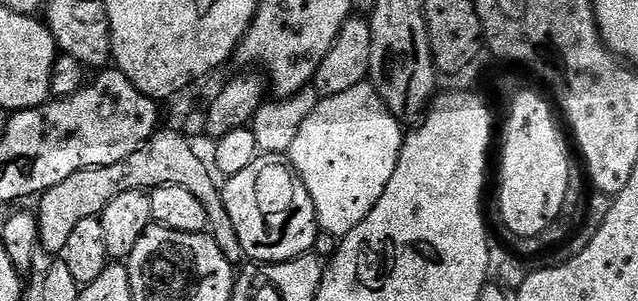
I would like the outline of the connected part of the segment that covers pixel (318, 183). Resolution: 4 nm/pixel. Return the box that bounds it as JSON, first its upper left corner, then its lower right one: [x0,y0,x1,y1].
[287,81,405,240]

